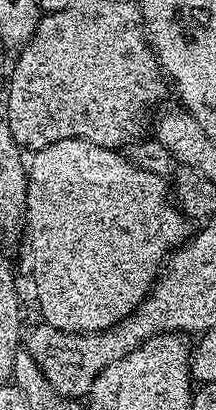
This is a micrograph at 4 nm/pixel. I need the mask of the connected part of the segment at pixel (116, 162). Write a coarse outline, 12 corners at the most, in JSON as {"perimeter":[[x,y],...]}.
{"perimeter":[[121,151],[28,164],[41,319],[103,332],[188,221]]}

